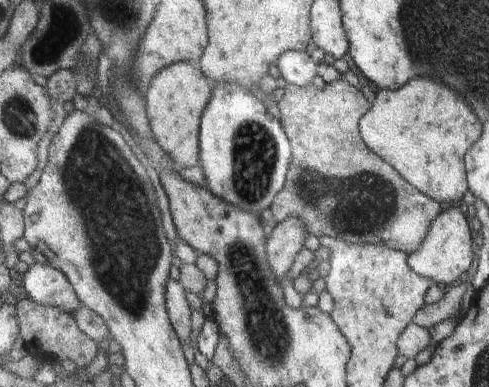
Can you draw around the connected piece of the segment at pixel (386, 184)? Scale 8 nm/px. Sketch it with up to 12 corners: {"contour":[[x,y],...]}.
{"contour":[[344,78],[279,104],[270,206],[317,238],[417,252],[443,206],[367,148]]}

